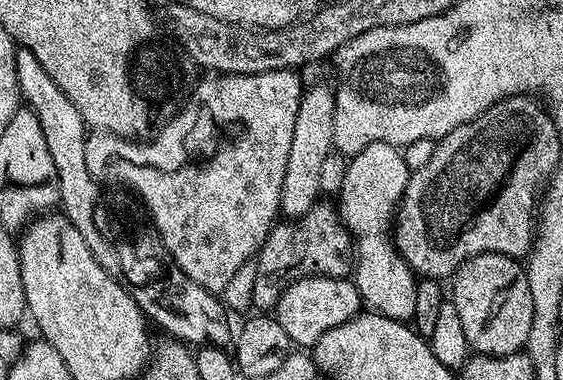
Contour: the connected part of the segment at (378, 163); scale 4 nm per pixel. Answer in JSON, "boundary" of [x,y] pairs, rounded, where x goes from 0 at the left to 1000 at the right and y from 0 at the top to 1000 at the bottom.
{"boundary":[[[661,376],[638,403],[631,403],[616,426],[616,455],[609,463],[609,487],[595,542],[606,568],[606,587],[627,621],[631,642],[631,742],[634,768],[641,776],[643,800],[654,816],[680,834],[694,834],[710,850],[732,842],[737,824],[737,761],[742,726],[716,687],[716,676],[698,642],[696,611],[705,563],[705,542],[712,534],[716,508],[723,497],[723,476],[730,458],[723,424],[712,411],[714,389],[696,387],[691,376]]]}

